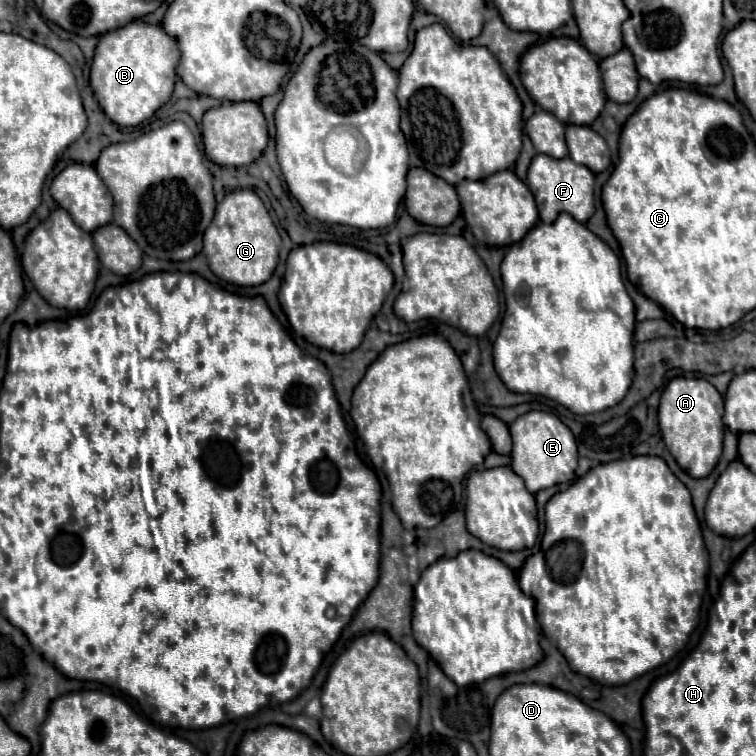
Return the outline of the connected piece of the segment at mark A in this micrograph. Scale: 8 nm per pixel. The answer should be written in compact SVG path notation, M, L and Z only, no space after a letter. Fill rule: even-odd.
M676 377L662 393L658 407L660 433L678 465L692 477L708 477L722 453L724 399L706 379Z

